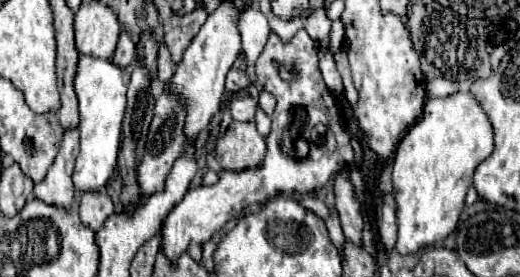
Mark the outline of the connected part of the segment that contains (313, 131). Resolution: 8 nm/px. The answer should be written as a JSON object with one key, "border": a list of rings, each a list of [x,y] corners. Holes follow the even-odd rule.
{"border":[[[299,29],[289,43],[283,43],[279,35],[269,33],[269,41],[257,59],[257,79],[265,91],[277,99],[277,107],[271,115],[271,133],[267,135],[267,155],[259,167],[243,171],[219,171],[219,181],[215,185],[201,185],[189,189],[183,201],[169,211],[163,221],[163,251],[173,261],[189,247],[189,239],[204,244],[217,233],[227,221],[239,215],[245,207],[253,203],[263,203],[279,193],[305,195],[313,193],[343,167],[354,162],[351,137],[343,128],[339,109],[333,93],[327,89],[319,71],[319,49],[305,29]],[[271,61],[295,63],[299,67],[297,81],[283,81]],[[309,167],[311,175],[305,175]],[[315,167],[315,175],[313,175]],[[194,233],[194,234],[193,234]]]}

